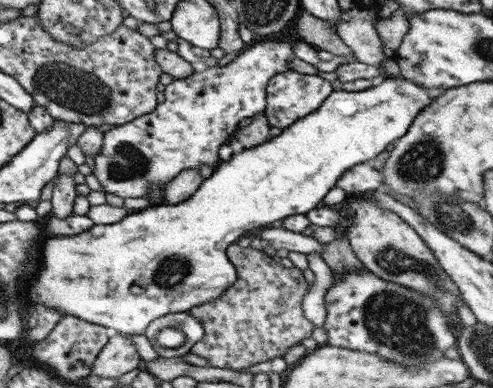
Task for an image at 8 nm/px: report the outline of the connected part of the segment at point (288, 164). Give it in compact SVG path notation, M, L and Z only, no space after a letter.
M385 76L382 80L366 90L358 92L346 92L342 89L332 91L321 103L316 110L310 114L299 118L292 122L290 126L283 128L281 132L256 146L248 148L236 147L236 151L226 161L219 161L212 170L209 177L205 178L200 186L186 200L175 205L153 205L142 209L141 211L129 212L123 216L118 222L106 224L106 226L92 226L90 230L76 234L76 236L54 236L42 242L40 246L40 258L38 258L38 270L34 272L34 276L30 280L26 280L28 292L26 292L26 300L30 304L42 304L46 308L54 308L60 314L68 314L68 316L76 316L80 320L86 320L92 324L98 324L104 328L113 328L117 333L124 335L143 335L145 328L156 318L160 318L165 314L183 312L192 310L194 306L200 306L204 302L210 302L214 298L220 298L220 294L224 294L224 290L228 288L236 279L237 272L234 266L226 257L226 248L233 243L237 243L242 236L242 232L247 230L263 229L270 226L276 220L282 220L296 214L304 214L309 210L320 206L324 195L334 186L335 180L340 178L346 170L352 168L356 164L363 164L368 160L372 160L377 154L380 154L390 142L394 142L400 138L409 127L412 119L426 106L435 95L434 91L430 91L419 84L414 84L404 78L391 78Z

